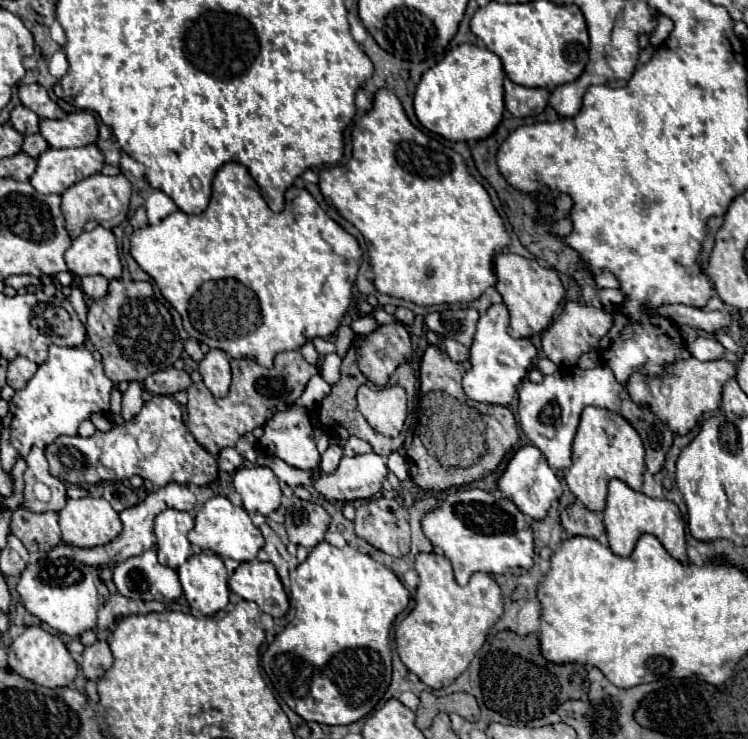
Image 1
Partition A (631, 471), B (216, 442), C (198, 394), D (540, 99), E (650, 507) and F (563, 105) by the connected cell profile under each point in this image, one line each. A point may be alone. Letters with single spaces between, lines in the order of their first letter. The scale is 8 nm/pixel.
A
B C
D
E
F

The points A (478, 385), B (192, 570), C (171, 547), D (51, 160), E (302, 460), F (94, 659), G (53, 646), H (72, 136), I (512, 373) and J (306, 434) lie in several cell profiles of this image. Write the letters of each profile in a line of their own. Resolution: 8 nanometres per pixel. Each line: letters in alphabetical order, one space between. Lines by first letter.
A I
B
C
D
E J
F
G
H

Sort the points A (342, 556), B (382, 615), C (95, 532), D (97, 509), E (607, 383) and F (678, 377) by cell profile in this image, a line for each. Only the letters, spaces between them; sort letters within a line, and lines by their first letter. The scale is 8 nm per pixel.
A B
C D
E
F

